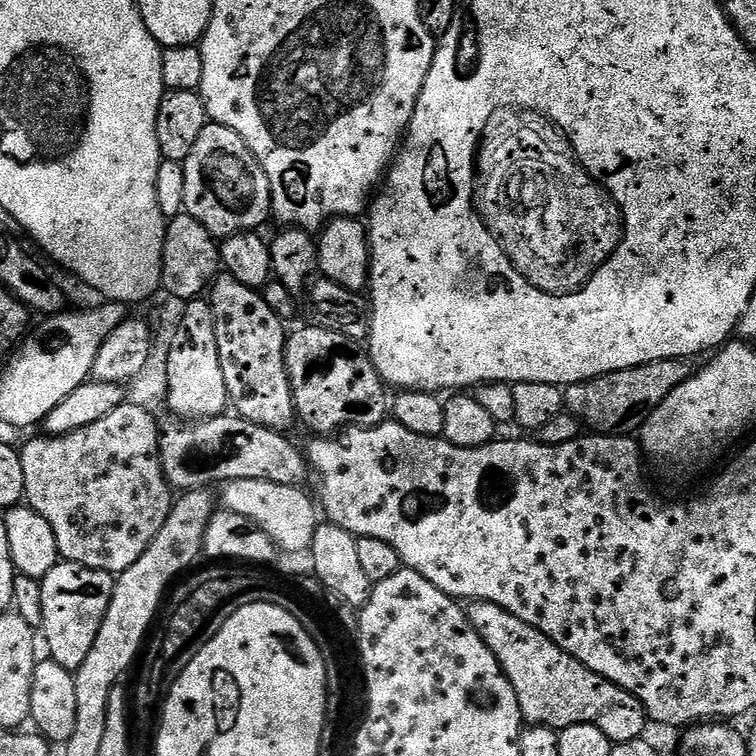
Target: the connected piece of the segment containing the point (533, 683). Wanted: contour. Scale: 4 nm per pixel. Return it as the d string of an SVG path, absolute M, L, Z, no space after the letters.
M476 602L467 609L467 613L472 619L472 625L486 642L486 646L490 646L490 650L504 667L509 682L518 694L521 717L529 725L544 725L555 730L563 730L579 724L593 724L608 736L613 745L639 740L645 735L644 727L650 724L650 717L637 696L631 696L625 688L619 688L614 682L602 678L596 672L591 672L585 664L563 652L549 636L544 636L534 626L502 610L502 606Z

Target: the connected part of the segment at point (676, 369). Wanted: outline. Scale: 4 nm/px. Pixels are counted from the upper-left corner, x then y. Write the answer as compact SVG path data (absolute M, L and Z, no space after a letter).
M687 359L683 360L659 360L642 366L634 366L630 370L618 370L610 374L596 376L592 380L584 380L580 384L569 384L564 388L564 406L577 420L586 422L589 429L600 434L632 434L647 420L649 412L662 403L672 390L682 386L686 378L690 378L694 371L693 365Z

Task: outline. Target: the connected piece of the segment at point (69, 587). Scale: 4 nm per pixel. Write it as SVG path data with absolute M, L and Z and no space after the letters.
M57 562L40 581L42 594L42 636L48 639L51 659L63 668L78 669L91 652L99 627L110 606L117 577L110 572L94 570L81 564Z

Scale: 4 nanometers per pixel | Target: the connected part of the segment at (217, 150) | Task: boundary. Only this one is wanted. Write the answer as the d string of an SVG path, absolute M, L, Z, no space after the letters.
M209 122L183 161L183 211L193 216L216 238L256 232L270 220L270 189L256 155L234 130Z

